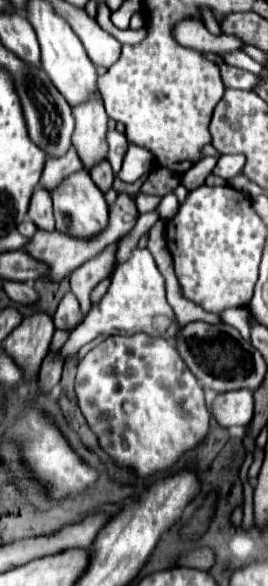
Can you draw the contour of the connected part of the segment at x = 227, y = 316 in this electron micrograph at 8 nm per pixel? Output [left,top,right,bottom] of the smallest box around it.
[221,307,250,341]

